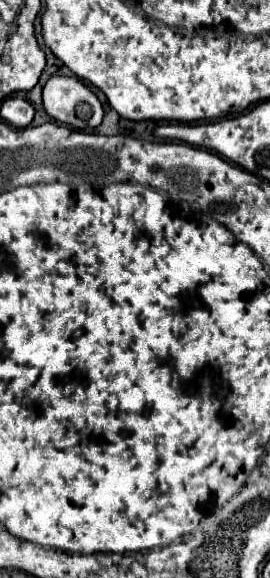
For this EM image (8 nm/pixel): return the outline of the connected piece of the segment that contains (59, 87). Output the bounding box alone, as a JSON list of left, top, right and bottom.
[44,76,104,132]

